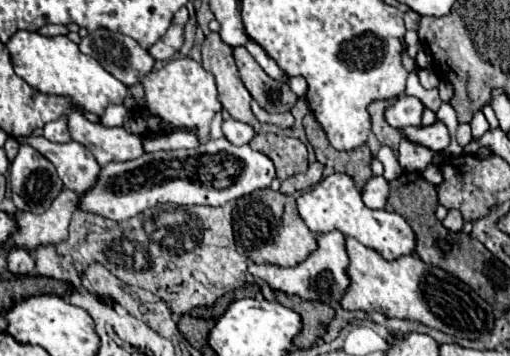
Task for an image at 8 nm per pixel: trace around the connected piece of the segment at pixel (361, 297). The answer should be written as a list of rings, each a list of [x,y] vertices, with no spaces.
[[[347,238],[347,254],[351,258],[351,286],[347,288],[345,298],[341,300],[343,308],[361,312],[381,312],[389,318],[421,322],[455,338],[477,340],[493,330],[493,308],[471,286],[437,266],[425,264],[419,256],[403,256],[399,260],[387,262],[381,254],[377,254],[371,248],[365,248],[355,238]]]

